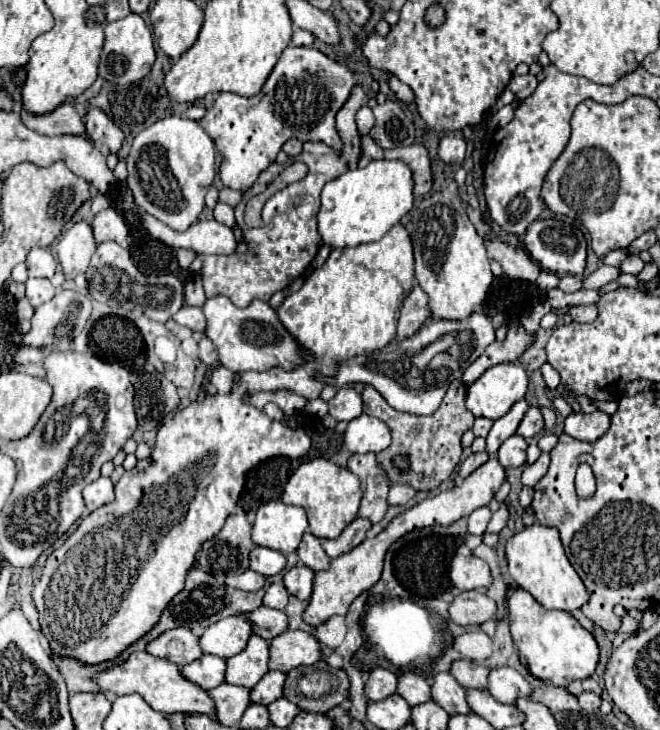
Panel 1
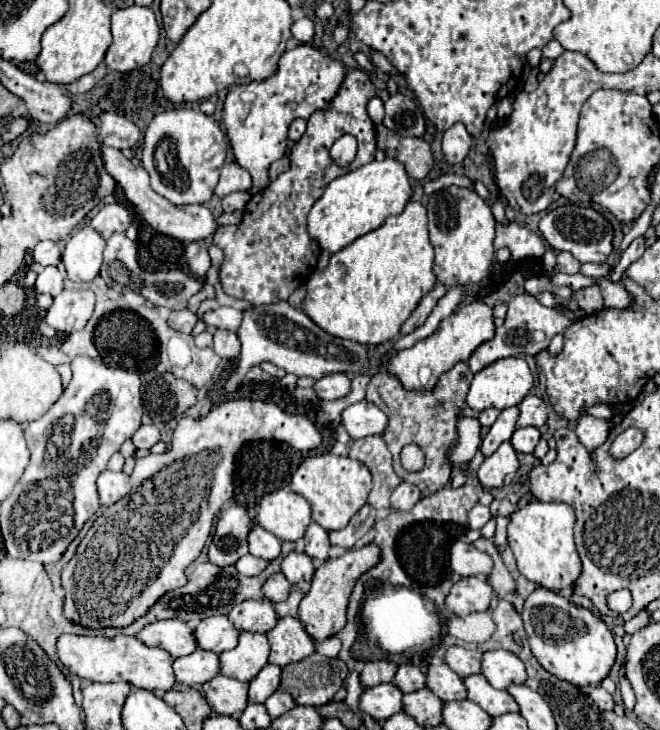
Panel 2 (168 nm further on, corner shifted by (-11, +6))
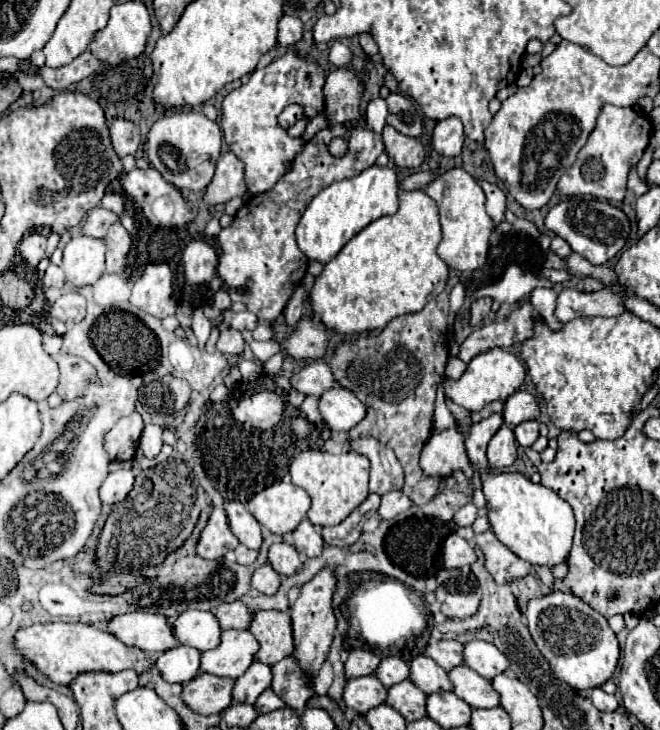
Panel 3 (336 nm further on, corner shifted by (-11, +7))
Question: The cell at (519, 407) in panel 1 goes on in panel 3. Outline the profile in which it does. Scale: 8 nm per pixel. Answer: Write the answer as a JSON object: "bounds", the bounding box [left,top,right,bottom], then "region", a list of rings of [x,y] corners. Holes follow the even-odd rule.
{"bounds":[467,414,575,568],"region":[[[495,414],[473,424],[467,436],[467,456],[471,464],[481,472],[482,491],[487,498],[491,530],[511,552],[515,552],[521,560],[529,562],[531,566],[555,568],[557,564],[567,562],[571,550],[571,538],[575,530],[573,510],[555,492],[541,484],[533,484],[521,473],[489,473],[489,464],[485,458],[487,444],[501,426],[503,416]]]}

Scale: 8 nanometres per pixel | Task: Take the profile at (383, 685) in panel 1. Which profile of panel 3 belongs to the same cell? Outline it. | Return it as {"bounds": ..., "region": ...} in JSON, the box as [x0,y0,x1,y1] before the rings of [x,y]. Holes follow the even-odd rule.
{"bounds":[345,650,381,678],"region":[[[353,650],[349,652],[349,658],[345,662],[345,674],[347,678],[359,678],[359,676],[371,676],[375,674],[381,658],[369,650]]]}

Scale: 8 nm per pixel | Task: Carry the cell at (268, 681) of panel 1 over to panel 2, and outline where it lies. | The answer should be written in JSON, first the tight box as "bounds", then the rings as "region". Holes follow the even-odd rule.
{"bounds":[247,665,281,703],"region":[[[265,665],[249,681],[247,703],[265,703],[265,699],[279,689],[279,679],[281,679],[281,667],[277,667],[277,665]]]}

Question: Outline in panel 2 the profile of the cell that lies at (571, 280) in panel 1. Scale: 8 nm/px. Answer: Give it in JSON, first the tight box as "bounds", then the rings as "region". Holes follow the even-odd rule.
{"bounds":[555,251,581,273],"region":[[[559,251],[557,253],[557,265],[555,265],[555,271],[561,271],[561,273],[579,273],[579,267],[581,263],[567,251]]]}

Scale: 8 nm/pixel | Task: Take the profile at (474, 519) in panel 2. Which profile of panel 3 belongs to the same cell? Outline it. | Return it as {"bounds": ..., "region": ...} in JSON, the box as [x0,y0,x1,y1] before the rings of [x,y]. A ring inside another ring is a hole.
{"bounds":[455,504,477,526],"region":[[[465,504],[455,514],[455,524],[457,526],[471,526],[475,522],[475,518],[477,518],[477,506],[475,504]]]}

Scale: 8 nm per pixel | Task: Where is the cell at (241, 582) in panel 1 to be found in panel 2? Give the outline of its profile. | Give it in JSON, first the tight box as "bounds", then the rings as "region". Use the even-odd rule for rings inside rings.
{"bounds":[235,553,267,577],"region":[[[247,553],[247,555],[243,555],[243,557],[235,563],[235,567],[239,569],[239,573],[251,577],[251,575],[259,575],[259,573],[267,567],[267,561],[259,559],[259,557],[253,557],[251,553]]]}

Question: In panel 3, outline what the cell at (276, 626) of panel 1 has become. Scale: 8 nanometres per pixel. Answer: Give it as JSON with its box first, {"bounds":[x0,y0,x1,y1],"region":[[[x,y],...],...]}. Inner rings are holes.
{"bounds":[215,600,253,630],"region":[[[241,600],[231,604],[219,604],[219,608],[215,608],[215,616],[223,630],[227,628],[247,630],[249,624],[253,622],[253,612]]]}

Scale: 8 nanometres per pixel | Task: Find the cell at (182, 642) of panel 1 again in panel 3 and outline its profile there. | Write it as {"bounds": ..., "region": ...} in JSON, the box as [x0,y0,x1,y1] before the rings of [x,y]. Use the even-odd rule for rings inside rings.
{"bounds":[109,612,177,652],"region":[[[131,612],[123,616],[115,616],[109,624],[111,634],[115,634],[127,646],[137,646],[145,652],[167,652],[177,646],[177,638],[173,626],[165,616]]]}

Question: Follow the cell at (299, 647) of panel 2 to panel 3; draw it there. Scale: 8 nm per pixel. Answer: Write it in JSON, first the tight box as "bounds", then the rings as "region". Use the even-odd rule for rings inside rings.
{"bounds":[249,610,295,666],"region":[[[275,610],[255,612],[249,630],[261,644],[255,660],[263,664],[273,666],[279,660],[291,656],[295,650],[291,616],[287,612],[275,612]]]}

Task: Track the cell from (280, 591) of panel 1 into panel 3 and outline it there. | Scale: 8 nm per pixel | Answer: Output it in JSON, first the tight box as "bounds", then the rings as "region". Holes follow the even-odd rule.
{"bounds":[251,564,281,596],"region":[[[265,564],[255,570],[251,586],[257,588],[261,594],[273,596],[273,594],[277,594],[277,590],[281,586],[281,576],[271,568],[271,564]]]}

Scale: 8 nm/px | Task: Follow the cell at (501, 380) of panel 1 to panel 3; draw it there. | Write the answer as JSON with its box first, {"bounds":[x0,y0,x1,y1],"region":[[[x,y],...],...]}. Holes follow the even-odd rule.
{"bounds":[445,348,527,412],"region":[[[493,348],[493,350],[485,352],[485,354],[475,356],[469,362],[465,374],[457,382],[447,378],[445,380],[445,396],[451,398],[455,404],[467,408],[467,410],[479,412],[485,404],[495,402],[495,400],[505,402],[511,394],[515,394],[523,386],[525,374],[527,372],[525,372],[523,364],[519,362],[519,358],[515,354],[511,354],[507,350],[501,350],[501,348]]]}

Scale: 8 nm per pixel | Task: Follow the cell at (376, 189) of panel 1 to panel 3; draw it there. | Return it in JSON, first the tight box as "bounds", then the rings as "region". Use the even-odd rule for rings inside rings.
{"bounds":[295,164,399,264],"region":[[[373,164],[353,178],[333,182],[311,200],[311,204],[307,206],[305,214],[299,220],[295,236],[301,252],[309,260],[327,264],[365,226],[369,226],[373,220],[381,216],[395,214],[399,210],[397,192],[399,192],[399,180],[391,166]]]}

